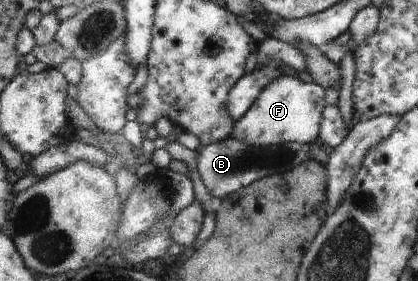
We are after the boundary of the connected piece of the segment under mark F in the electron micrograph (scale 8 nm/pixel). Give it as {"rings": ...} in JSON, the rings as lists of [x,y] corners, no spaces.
{"rings":[[[283,75],[262,88],[256,102],[248,108],[243,118],[235,122],[233,138],[244,140],[248,146],[260,148],[293,141],[304,145],[312,144],[318,138],[324,111],[324,90],[317,83]]]}

